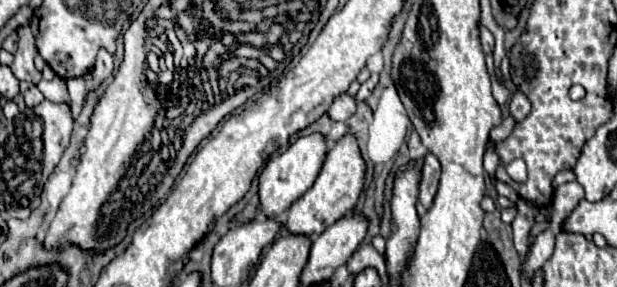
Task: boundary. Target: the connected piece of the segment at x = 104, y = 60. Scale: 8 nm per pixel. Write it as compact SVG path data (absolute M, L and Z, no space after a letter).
M101 50L97 54L97 62L95 62L95 70L93 70L93 78L91 78L89 90L97 90L103 84L103 80L111 76L111 72L113 72L113 58L105 50Z

